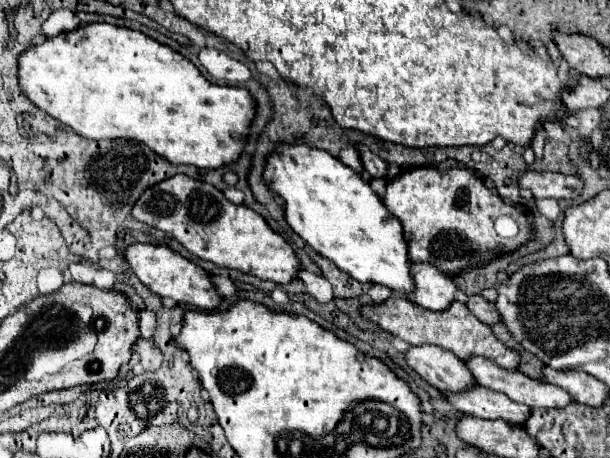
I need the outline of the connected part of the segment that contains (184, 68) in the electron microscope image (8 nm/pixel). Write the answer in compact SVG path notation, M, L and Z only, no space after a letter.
M104 22L78 26L24 50L18 56L18 86L34 106L84 138L138 140L172 164L194 164L198 168L218 168L234 162L244 148L248 126L254 118L254 100L248 90L210 84L176 50L142 32Z

